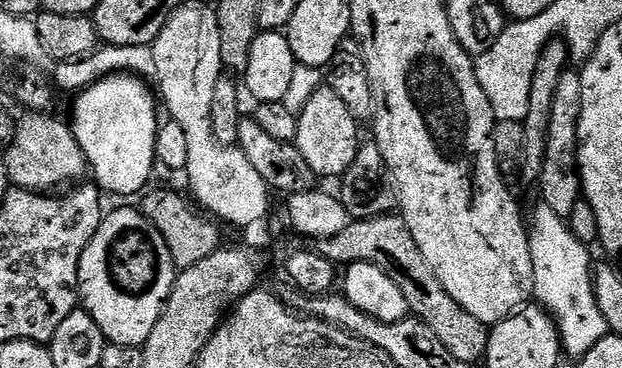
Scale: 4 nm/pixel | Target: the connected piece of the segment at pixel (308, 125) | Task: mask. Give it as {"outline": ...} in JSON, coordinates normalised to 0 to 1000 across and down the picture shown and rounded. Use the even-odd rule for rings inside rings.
{"outline":[[[518,236],[494,269],[494,280],[477,310],[477,380],[474,386],[481,421],[500,454],[505,484],[535,481],[545,486],[571,432],[577,402],[574,383],[576,326],[563,304],[551,269],[539,258],[527,236]]]}

